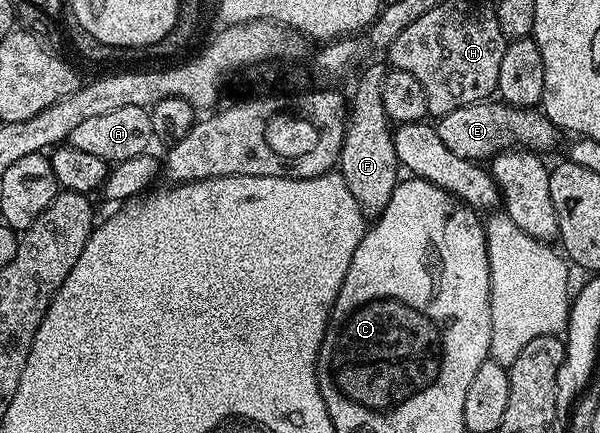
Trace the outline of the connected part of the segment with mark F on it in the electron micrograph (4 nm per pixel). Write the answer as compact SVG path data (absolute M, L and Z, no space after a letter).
M382 66L367 67L365 75L358 80L353 95L348 95L345 143L339 159L339 173L347 184L347 192L355 196L355 204L359 204L361 213L369 220L380 218L399 181L399 163L395 156L391 120L383 108L381 82L385 79L387 70Z

